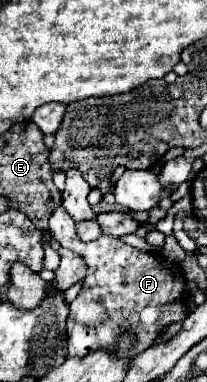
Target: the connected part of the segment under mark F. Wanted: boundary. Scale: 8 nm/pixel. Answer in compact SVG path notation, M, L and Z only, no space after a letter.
M57 208L49 218L49 232L63 248L83 256L87 266L81 292L69 304L69 356L83 358L97 350L109 350L115 356L117 338L129 330L135 334L135 344L127 352L127 358L131 360L135 354L147 350L169 324L183 322L183 318L187 318L187 296L183 296L185 276L179 264L169 262L155 252L141 252L127 246L121 238L109 235L102 235L99 240L81 242L75 232L75 222L63 208Z

